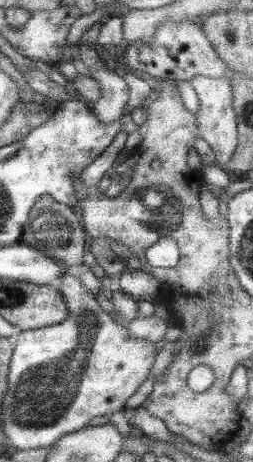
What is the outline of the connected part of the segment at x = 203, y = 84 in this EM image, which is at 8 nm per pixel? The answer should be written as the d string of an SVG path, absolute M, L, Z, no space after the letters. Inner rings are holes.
M194 76L189 83L198 98L198 113L194 116L197 138L208 145L216 166L221 168L231 159L237 145L237 121L231 107L232 87L226 78Z

